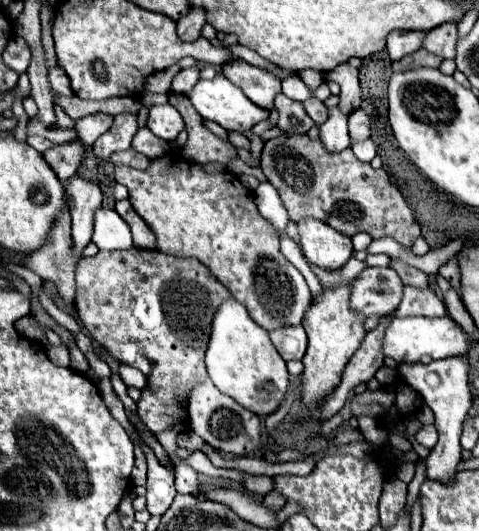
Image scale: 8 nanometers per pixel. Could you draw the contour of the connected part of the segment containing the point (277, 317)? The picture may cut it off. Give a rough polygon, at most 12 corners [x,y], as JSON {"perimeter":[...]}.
{"perimeter":[[116,168],[156,250],[196,258],[264,330],[298,326],[304,276],[230,172]]}

